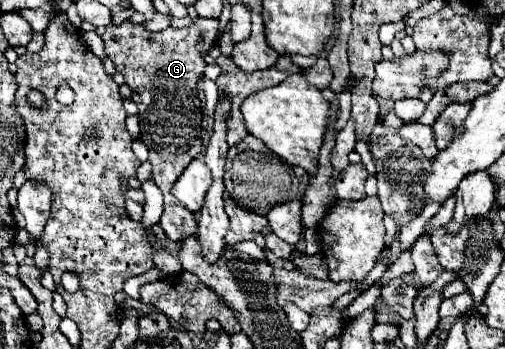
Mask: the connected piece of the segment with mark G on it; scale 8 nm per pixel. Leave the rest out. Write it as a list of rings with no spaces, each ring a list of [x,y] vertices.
[[[196,17],[194,23],[184,29],[168,27],[160,33],[152,33],[144,25],[130,21],[120,25],[110,23],[96,29],[104,41],[106,55],[124,75],[126,85],[132,89],[132,99],[138,105],[140,137],[150,151],[152,179],[164,195],[164,215],[160,219],[160,227],[172,241],[182,241],[184,237],[198,231],[194,215],[184,209],[176,197],[172,197],[172,185],[178,181],[180,173],[190,165],[190,161],[198,159],[202,153],[204,117],[198,97],[198,83],[208,65],[204,55],[212,47],[212,43],[204,39],[218,39],[218,31],[220,19],[214,17]]]

